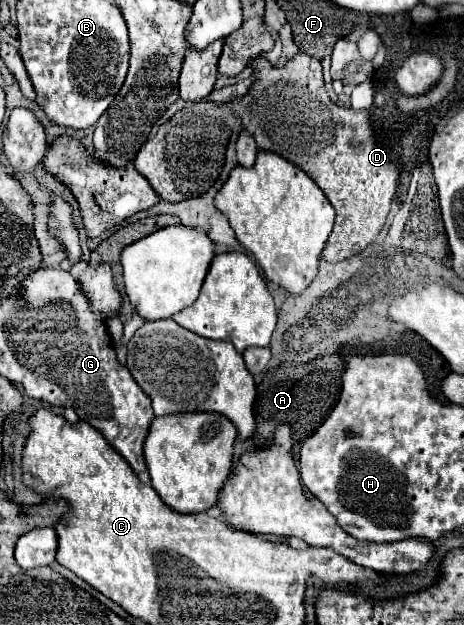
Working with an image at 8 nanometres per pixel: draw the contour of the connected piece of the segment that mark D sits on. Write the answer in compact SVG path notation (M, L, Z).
M303 53L295 55L291 61L287 61L285 67L271 67L271 63L263 57L251 59L251 65L255 69L257 81L251 85L247 95L237 97L227 105L217 105L213 101L187 103L167 123L159 127L157 135L151 141L147 141L141 147L135 159L135 169L151 183L157 195L169 203L179 203L191 197L199 197L217 181L219 173L213 169L213 165L225 159L225 147L231 133L233 131L239 133L247 129L255 135L259 149L279 153L281 157L287 157L291 163L301 167L323 189L323 193L335 207L337 217L335 217L333 231L321 253L323 259L329 263L335 263L365 251L367 245L375 241L375 237L385 225L385 219L391 209L391 201L397 195L399 173L403 173L403 167L417 169L429 163L427 149L437 121L397 121L395 119L397 105L383 105L383 107L375 105L367 111L355 111L352 108L335 105L329 99L327 89L323 91L321 61L311 55L303 55Z

